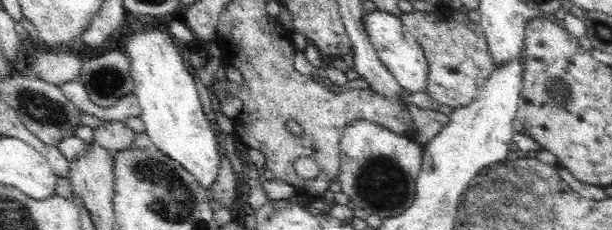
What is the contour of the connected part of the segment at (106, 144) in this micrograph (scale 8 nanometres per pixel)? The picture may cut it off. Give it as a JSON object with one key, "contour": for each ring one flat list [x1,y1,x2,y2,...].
{"contour":[[104,122,103,126,94,128,93,133,94,141,98,142,98,146,113,157,134,147,134,132,125,122]]}

